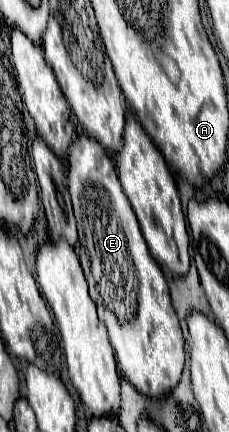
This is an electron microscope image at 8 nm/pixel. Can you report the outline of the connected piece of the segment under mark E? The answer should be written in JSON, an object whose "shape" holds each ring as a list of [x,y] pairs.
{"shape":[[[81,133],[75,137],[69,149],[69,193],[73,201],[73,211],[77,217],[79,229],[79,259],[89,283],[89,295],[97,305],[97,315],[105,323],[109,341],[115,351],[119,373],[141,393],[153,399],[167,395],[171,389],[177,387],[183,371],[185,351],[183,351],[183,333],[175,315],[175,309],[169,299],[169,287],[165,281],[163,271],[149,255],[149,249],[143,241],[137,217],[121,189],[117,179],[117,171],[107,157],[105,149],[95,143],[95,139]]]}

